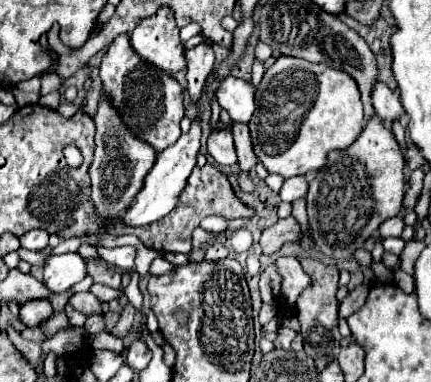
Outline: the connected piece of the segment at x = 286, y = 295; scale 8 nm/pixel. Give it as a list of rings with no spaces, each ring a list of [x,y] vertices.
[[[279,257],[275,261],[275,265],[277,265],[279,273],[283,275],[281,305],[285,305],[293,311],[299,293],[311,285],[311,277],[303,271],[301,263],[295,257]]]

